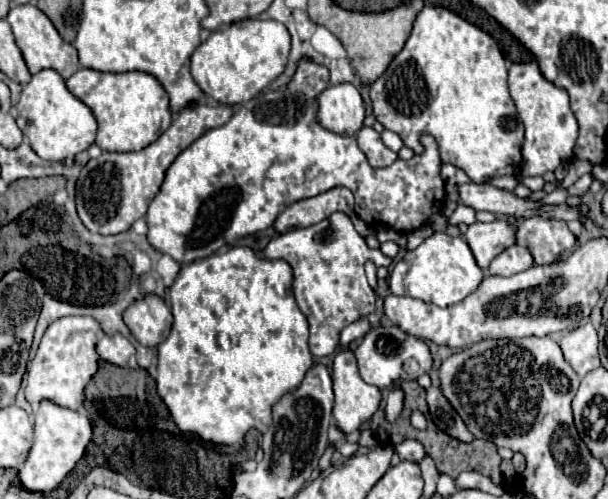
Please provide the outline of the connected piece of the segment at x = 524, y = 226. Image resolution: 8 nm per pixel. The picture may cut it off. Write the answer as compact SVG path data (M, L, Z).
M539 216L520 219L515 239L517 245L531 253L535 265L555 263L575 247L575 235L569 231L565 221Z

